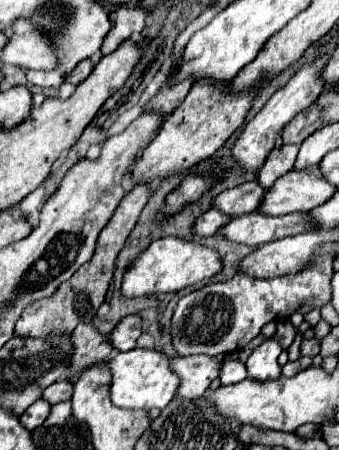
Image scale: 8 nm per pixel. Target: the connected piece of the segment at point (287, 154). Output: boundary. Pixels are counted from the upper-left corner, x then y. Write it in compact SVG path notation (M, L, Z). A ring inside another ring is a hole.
M280 146L280 148L274 148L272 154L266 158L264 166L260 168L256 182L262 188L272 186L272 182L276 178L280 178L284 172L290 172L294 168L296 154L298 154L298 146Z

